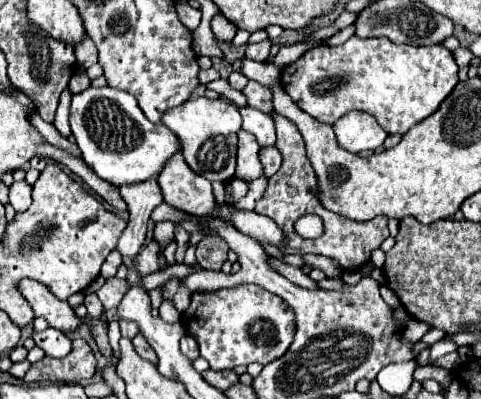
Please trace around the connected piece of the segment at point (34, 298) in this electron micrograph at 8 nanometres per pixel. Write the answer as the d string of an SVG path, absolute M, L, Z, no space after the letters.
M25 279L21 281L21 293L29 299L35 317L45 317L49 327L59 331L77 331L83 325L83 319L75 315L67 301L57 299L45 285Z

